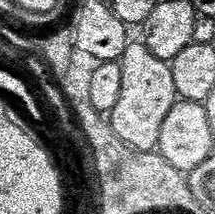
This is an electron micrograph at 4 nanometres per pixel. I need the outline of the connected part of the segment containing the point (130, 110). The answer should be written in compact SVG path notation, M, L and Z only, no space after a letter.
M145 43L127 44L120 65L122 88L115 96L116 105L108 114L111 128L128 147L141 153L155 152L160 146L164 121L180 99L176 91L174 66L169 61L158 59Z

